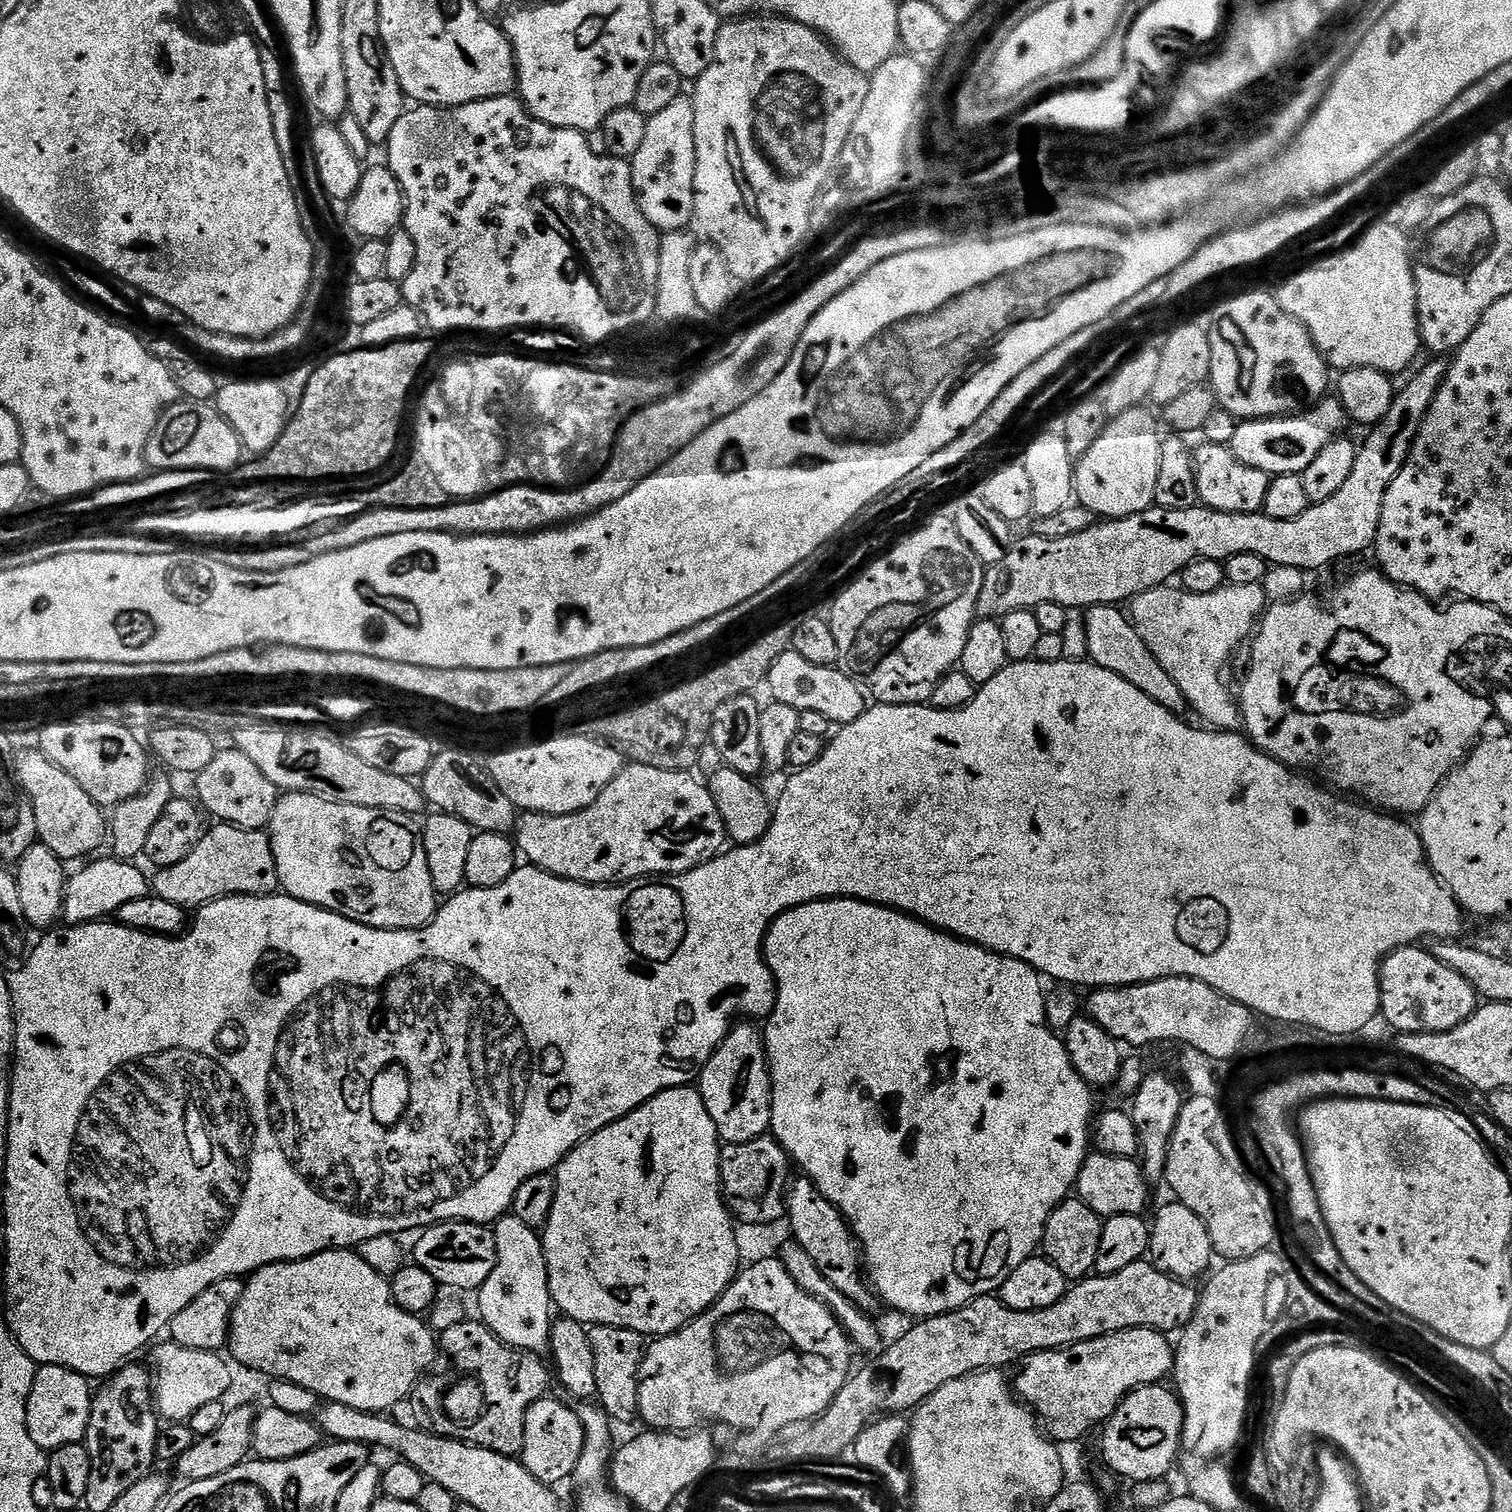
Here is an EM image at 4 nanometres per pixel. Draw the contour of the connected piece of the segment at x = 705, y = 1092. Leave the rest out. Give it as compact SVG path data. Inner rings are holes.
M737 1023L732 1031L728 1033L728 1037L717 1046L716 1053L714 1053L714 1055L712 1055L712 1057L706 1062L706 1066L700 1069L698 1073L698 1091L700 1097L702 1098L702 1102L706 1102L706 1110L710 1114L710 1118L714 1118L714 1126L718 1130L720 1139L724 1144L741 1144L742 1142L756 1140L760 1136L765 1135L772 1126L772 1075L768 1073L768 1055L764 1049L764 1038L761 1029L759 1027L755 1028L752 1024L755 1023Z

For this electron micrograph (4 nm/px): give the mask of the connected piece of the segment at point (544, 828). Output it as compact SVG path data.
M625 763L610 786L606 786L594 803L581 812L569 816L523 813L514 829L514 843L519 855L523 859L525 856L531 867L560 876L563 880L581 880L583 884L605 886L641 878L678 876L712 859L725 847L726 833L724 819L708 793L707 783L699 784L688 772L676 772L672 768L652 764Z

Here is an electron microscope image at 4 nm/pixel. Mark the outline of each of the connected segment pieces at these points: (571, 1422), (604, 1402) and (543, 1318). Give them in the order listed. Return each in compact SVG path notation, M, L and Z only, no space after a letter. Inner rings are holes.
M545 1398L534 1401L530 1410L526 1410L522 1463L531 1476L538 1478L538 1482L557 1486L567 1476L569 1479L576 1471L583 1445L584 1431L575 1407L567 1408L560 1400Z
M605 1324L587 1329L594 1352L594 1369L597 1375L598 1403L617 1425L628 1424L639 1417L638 1382L640 1364L644 1360L645 1337L634 1330L611 1328Z
M501 1216L494 1225L496 1233L496 1265L494 1274L478 1290L479 1319L496 1337L511 1348L529 1354L549 1351L554 1323L554 1305L548 1289L548 1271L541 1233L526 1226L522 1218Z

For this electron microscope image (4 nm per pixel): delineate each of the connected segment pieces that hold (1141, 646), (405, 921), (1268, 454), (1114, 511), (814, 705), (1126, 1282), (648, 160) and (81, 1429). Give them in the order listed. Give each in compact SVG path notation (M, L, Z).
M1096 604L1083 613L1088 637L1088 657L1093 664L1102 666L1102 670L1110 670L1110 674L1118 674L1118 678L1126 678L1130 686L1138 686L1142 694L1154 698L1166 710L1170 710L1175 716L1183 717L1184 711L1189 711L1188 700L1178 690L1174 678L1162 670L1162 662L1154 658L1150 646L1138 634L1136 625L1127 615L1120 613L1121 609L1115 604Z
M309 792L283 793L274 806L274 814L270 825L274 862L278 866L278 878L280 879L280 888L283 895L293 896L295 900L312 904L315 908L324 908L328 912L337 912L340 916L348 916L354 922L365 924L371 928L385 928L395 932L398 930L410 930L411 928L426 928L428 923L436 916L438 893L434 882L430 878L430 866L426 866L423 835L418 831L417 825L415 828L412 824L415 824L413 817L404 816L401 812L339 804L333 800L327 800L324 796L311 796Z
M1325 398L1303 414L1240 420L1230 447L1243 464L1254 466L1254 470L1262 470L1270 478L1286 474L1298 476L1306 470L1306 466L1310 466L1310 462L1314 462L1314 458L1318 458L1322 446L1326 446L1345 431L1344 424L1348 423L1348 416L1339 399Z
M1147 407L1131 408L1121 416L1109 419L1104 432L1086 451L1084 457L1075 461L1076 486L1075 499L1086 506L1098 518L1115 518L1144 512L1156 504L1158 490L1158 470L1162 470L1162 446L1164 440L1160 436L1161 425L1147 412Z
M791 650L783 652L768 672L766 688L772 691L771 699L782 706L794 707L799 713L815 710L826 714L833 725L853 724L866 710L866 693L847 672L836 666L814 666L802 654Z
M1143 1259L1138 1262L1134 1262L1134 1266L1126 1266L1126 1270L1118 1270L1118 1274L1110 1274L1109 1276L1098 1276L1093 1274L1079 1282L1073 1283L1071 1287L1069 1287L1068 1291L1064 1293L1064 1297L1062 1297L1058 1302L1054 1302L1054 1306L1046 1306L1046 1310L1019 1312L1018 1310L1010 1310L1007 1308L1006 1305L1004 1305L1003 1302L995 1295L979 1296L976 1300L971 1300L971 1302L969 1302L966 1306L962 1306L958 1310L947 1312L941 1316L929 1316L921 1319L919 1322L913 1323L916 1325L914 1325L909 1332L902 1333L901 1336L889 1346L889 1348L887 1345L887 1347L885 1347L883 1351L881 1351L879 1355L873 1359L877 1359L873 1362L873 1364L866 1365L861 1372L856 1370L849 1375L848 1381L844 1383L842 1390L838 1390L838 1394L834 1398L834 1402L828 1408L827 1415L823 1418L817 1419L815 1423L811 1425L812 1434L806 1434L804 1431L801 1431L799 1434L793 1435L791 1440L793 1440L795 1444L798 1444L798 1452L808 1452L808 1450L804 1450L804 1448L808 1448L808 1444L810 1444L810 1442L812 1442L812 1446L814 1446L814 1448L812 1448L812 1452L826 1452L826 1450L830 1452L830 1450L836 1450L836 1444L842 1444L842 1442L846 1442L846 1440L850 1440L855 1443L856 1440L852 1436L852 1428L854 1428L854 1424L850 1424L850 1422L854 1422L854 1420L852 1420L852 1414L856 1414L856 1432L858 1435L861 1435L862 1430L867 1428L873 1420L889 1414L911 1413L913 1410L919 1408L925 1400L930 1399L930 1397L932 1397L933 1394L942 1386L946 1386L946 1382L957 1380L963 1376L968 1376L972 1372L1004 1370L1007 1369L1007 1364L1012 1364L1015 1360L1017 1360L1017 1362L1023 1361L1025 1358L1032 1356L1036 1352L1052 1352L1055 1348L1068 1348L1072 1344L1077 1344L1083 1340L1093 1340L1099 1336L1108 1336L1112 1332L1121 1332L1127 1328L1155 1328L1157 1332L1172 1334L1172 1331L1174 1331L1173 1333L1175 1333L1177 1330L1183 1329L1184 1325L1190 1323L1192 1315L1196 1312L1198 1292L1197 1289L1194 1290L1192 1288L1195 1287L1193 1287L1191 1283L1176 1280L1173 1276L1162 1274L1155 1266L1153 1266L1153 1264L1151 1264L1151 1262L1147 1259Z
M681 94L674 98L674 102L670 102L670 106L666 106L666 110L648 117L646 139L642 142L638 154L632 156L630 163L636 201L644 217L661 234L679 228L687 229L688 223L693 223L696 214L694 106L687 95Z
M57 1364L37 1367L34 1386L26 1406L28 1433L38 1446L45 1450L55 1450L67 1444L79 1444L84 1439L90 1414L94 1388L89 1377L78 1374Z

